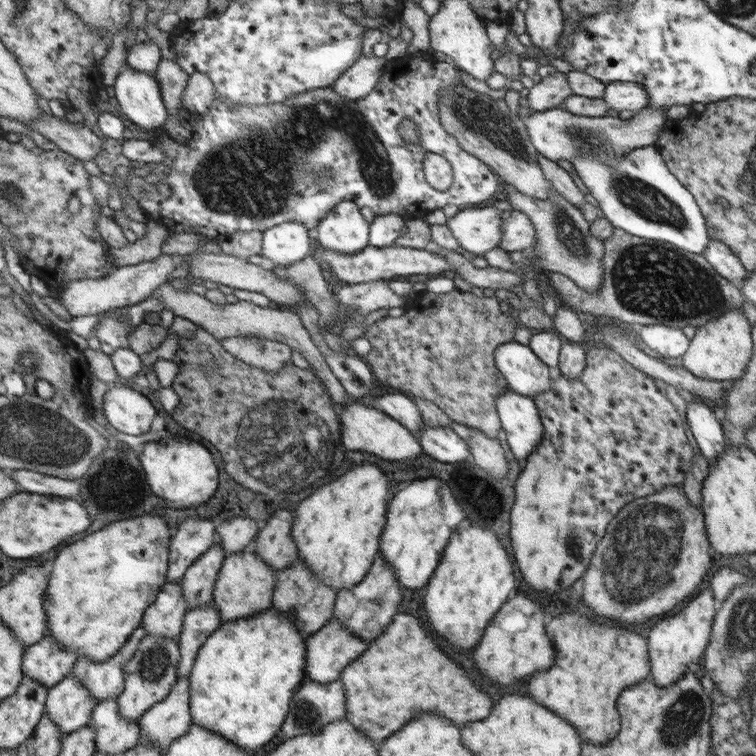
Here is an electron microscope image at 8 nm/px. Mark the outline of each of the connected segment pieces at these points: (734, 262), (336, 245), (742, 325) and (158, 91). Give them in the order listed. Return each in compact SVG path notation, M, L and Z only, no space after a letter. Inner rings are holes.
M710 238L702 255L715 268L715 272L719 272L720 276L726 277L732 284L739 286L748 276L741 260L724 241Z
M343 200L330 210L316 234L318 246L340 254L356 254L369 245L368 222L351 200Z
M732 309L695 330L695 335L682 356L682 362L683 367L698 378L735 381L747 370L751 356L750 324L740 309Z
M127 66L116 82L115 91L116 98L122 110L132 121L132 127L140 126L140 128L154 130L163 127L168 119L171 118L171 112L162 92L162 84L158 80L157 74L148 74L148 72L140 72L132 66Z

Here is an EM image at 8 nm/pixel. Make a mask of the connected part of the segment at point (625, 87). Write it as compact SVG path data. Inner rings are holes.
M608 83L603 101L618 112L628 109L640 111L647 105L650 97L642 85L637 83Z

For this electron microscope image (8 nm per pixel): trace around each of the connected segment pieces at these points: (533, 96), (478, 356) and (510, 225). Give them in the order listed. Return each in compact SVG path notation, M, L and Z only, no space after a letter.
M554 70L550 76L534 84L527 97L532 110L545 111L549 108L560 108L561 104L572 95L574 93L566 79L566 74Z
M456 288L446 294L436 294L428 290L416 293L410 304L404 306L404 310L405 313L401 316L387 315L367 328L364 335L371 344L371 350L368 355L360 358L384 385L403 390L407 395L431 400L452 421L456 416L456 423L472 424L474 429L496 439L500 422L494 410L494 398L507 390L508 384L495 364L495 352L501 344L516 341L516 320L500 310L500 302L496 298L480 298L469 291Z
M508 210L501 214L502 238L499 246L508 252L530 251L535 243L536 231L526 214L519 210Z

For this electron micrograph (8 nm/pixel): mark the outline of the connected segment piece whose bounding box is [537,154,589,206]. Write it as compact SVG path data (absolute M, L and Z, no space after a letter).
M538 154L537 159L539 167L543 170L551 187L556 189L568 202L579 206L589 199L588 194L574 175L545 156Z

